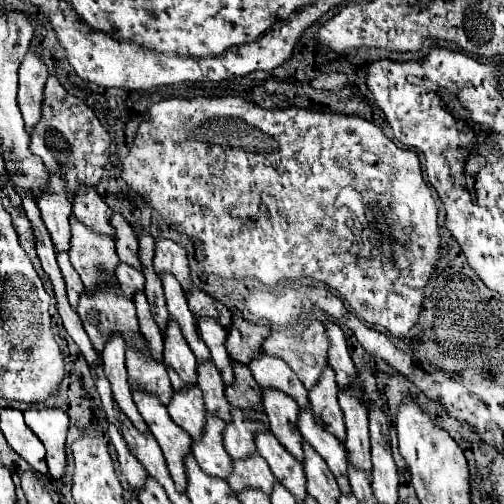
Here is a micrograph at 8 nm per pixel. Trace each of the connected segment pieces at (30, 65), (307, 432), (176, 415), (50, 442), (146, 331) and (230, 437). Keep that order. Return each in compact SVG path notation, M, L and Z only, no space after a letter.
M31 48L29 54L23 58L19 68L19 108L25 118L25 130L31 134L33 126L41 118L41 102L43 102L43 88L47 80L47 68Z
M309 408L301 410L301 414L299 414L299 430L301 430L303 438L317 450L317 454L321 454L321 458L325 458L329 470L337 478L337 484L339 484L341 492L351 494L349 478L347 478L345 446L333 434L329 434L325 428L321 428L313 420L313 412Z
M197 386L183 388L173 394L171 404L167 406L171 420L181 426L191 438L201 438L201 430L205 430L205 404L201 390Z
M31 408L25 412L25 424L37 434L47 450L47 466L53 480L65 476L65 438L69 416L57 408Z
M137 292L137 294L135 294L135 306L137 306L139 328L141 328L141 334L143 334L145 342L147 342L149 348L153 350L153 356L155 356L157 360L163 360L163 336L161 336L161 330L157 328L153 316L151 316L149 302L147 302L147 298L145 298L143 292Z
M233 408L231 416L233 416L233 420L227 424L225 436L223 436L227 454L233 460L241 460L241 458L249 458L249 454L257 454L253 438L261 430L269 428L267 414Z

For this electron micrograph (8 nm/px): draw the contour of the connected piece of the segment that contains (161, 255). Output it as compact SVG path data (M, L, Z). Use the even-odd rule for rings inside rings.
M159 240L155 248L155 258L153 258L155 272L159 276L171 274L179 280L183 292L191 290L191 278L189 278L189 264L187 264L187 252L171 242L171 240Z

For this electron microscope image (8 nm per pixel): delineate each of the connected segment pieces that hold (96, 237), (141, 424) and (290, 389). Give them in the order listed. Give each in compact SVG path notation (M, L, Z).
M71 216L71 250L69 258L73 268L79 272L85 286L97 286L101 270L115 274L117 252L115 242L109 236L101 236L87 226L83 226L75 216Z
M113 334L109 338L109 342L105 344L105 350L101 352L101 360L103 360L105 376L111 384L113 398L115 398L117 406L133 422L133 426L137 426L137 430L141 430L145 434L147 432L145 420L137 412L137 406L135 406L135 402L131 398L131 392L129 392L127 372L125 372L125 342L119 334Z
M261 352L257 358L251 360L249 370L253 372L253 378L261 388L281 390L283 394L289 394L299 406L305 406L305 402L309 402L305 386L283 360Z

